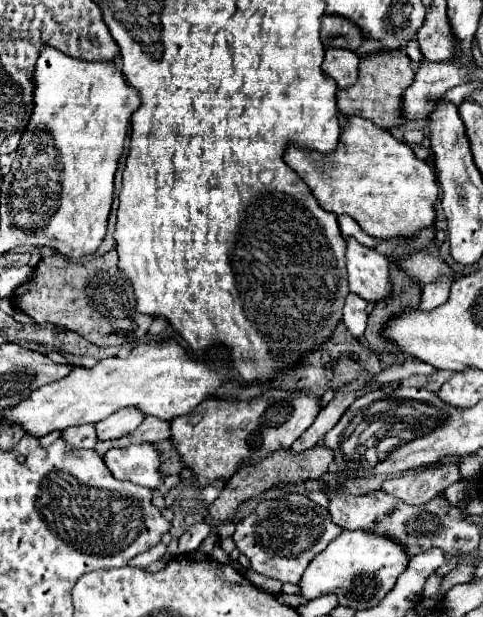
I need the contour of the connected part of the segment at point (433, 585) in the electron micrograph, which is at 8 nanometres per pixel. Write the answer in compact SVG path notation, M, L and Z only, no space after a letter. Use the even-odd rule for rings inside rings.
M433 573L429 579L427 579L427 585L425 585L425 591L423 591L423 597L435 597L439 593L439 587L441 587L441 577L437 573Z

